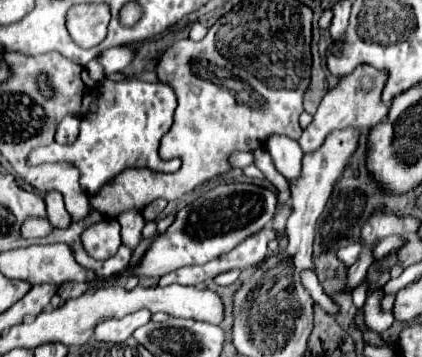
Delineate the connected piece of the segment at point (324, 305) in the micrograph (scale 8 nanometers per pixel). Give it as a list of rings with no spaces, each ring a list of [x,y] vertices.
[[[303,270],[303,272],[301,272],[301,282],[303,282],[306,290],[309,291],[315,304],[317,304],[323,312],[327,312],[327,314],[331,314],[331,316],[335,316],[335,314],[339,312],[339,304],[335,304],[333,298],[329,298],[329,296],[324,293],[322,284],[312,270]]]

